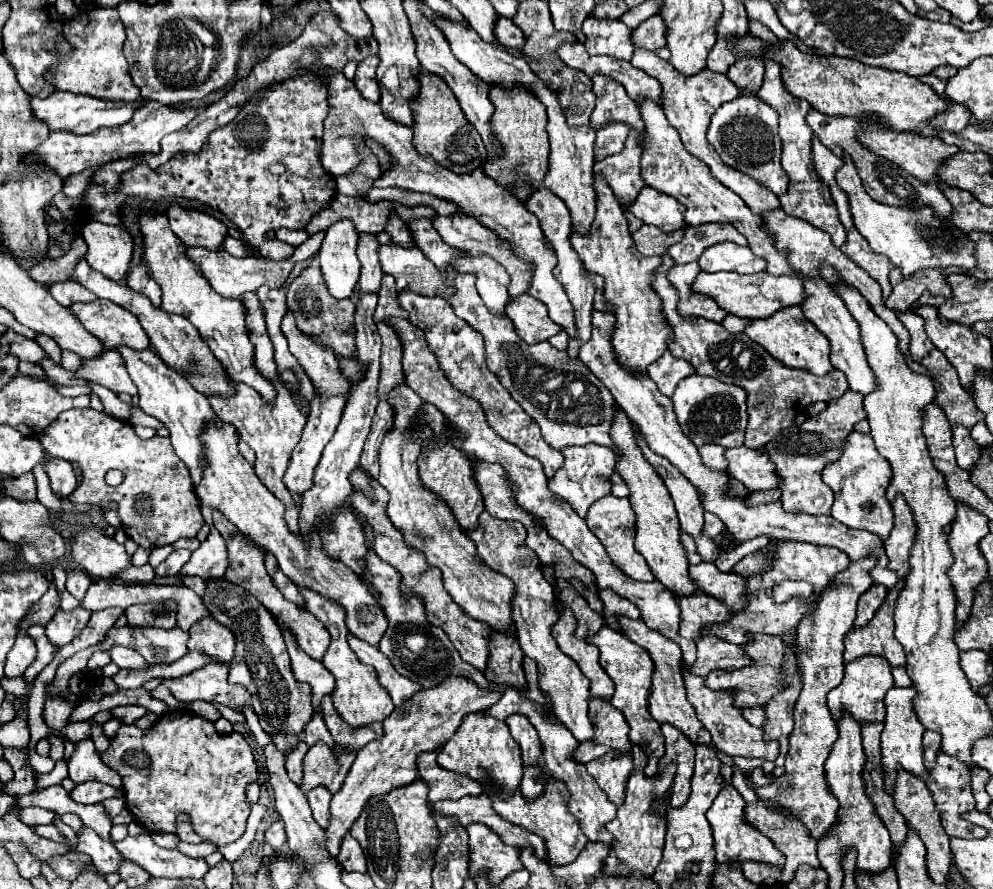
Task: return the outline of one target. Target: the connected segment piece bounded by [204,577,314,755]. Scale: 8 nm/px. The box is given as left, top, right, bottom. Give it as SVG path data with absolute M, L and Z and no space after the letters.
M222 577L208 581L204 605L220 625L228 627L236 635L236 649L234 649L234 659L230 661L228 681L242 683L250 689L252 693L250 705L260 717L262 729L270 735L272 743L280 747L280 751L284 751L286 755L292 753L292 747L300 743L300 735L314 715L310 697L312 691L308 691L304 683L296 683L286 643L274 617L248 591L224 581Z

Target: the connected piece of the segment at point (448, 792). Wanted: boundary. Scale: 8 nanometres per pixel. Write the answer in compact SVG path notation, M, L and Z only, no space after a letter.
M428 751L418 755L418 773L420 779L424 779L430 787L428 799L430 803L442 801L442 799L460 799L464 795L480 795L484 789L474 779L468 779L468 775L456 775L452 771L444 771L436 763L438 751Z

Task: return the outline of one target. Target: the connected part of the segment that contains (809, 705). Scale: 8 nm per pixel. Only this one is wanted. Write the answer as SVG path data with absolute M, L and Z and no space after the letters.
M874 557L852 561L846 571L836 575L836 583L828 587L818 599L816 611L806 615L796 633L796 645L800 651L800 681L802 691L794 709L794 731L790 735L790 751L784 763L784 775L778 777L772 785L755 788L755 793L762 801L772 801L784 809L788 817L800 819L814 839L820 839L836 821L838 803L828 791L828 783L824 779L824 763L832 751L834 741L838 739L836 723L828 711L826 695L830 689L842 683L844 675L844 635L852 629L856 619L856 601L858 597L872 585L868 571L876 563Z

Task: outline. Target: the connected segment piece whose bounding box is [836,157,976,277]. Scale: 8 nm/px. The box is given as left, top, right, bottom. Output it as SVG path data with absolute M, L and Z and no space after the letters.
M844 157L844 167L836 173L836 181L848 195L856 229L868 239L872 251L886 255L896 267L902 269L904 277L912 277L922 269L944 269L950 265L964 271L972 271L972 267L976 267L976 243L968 239L968 233L960 231L952 219L940 219L940 215L936 215L928 205L904 209L870 199L852 159L848 157Z

